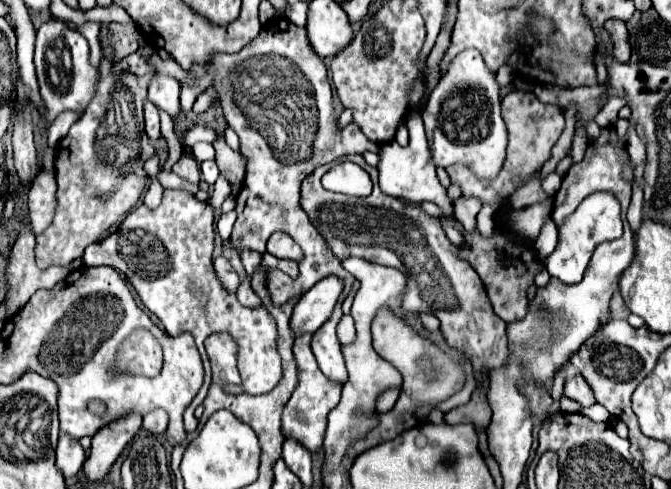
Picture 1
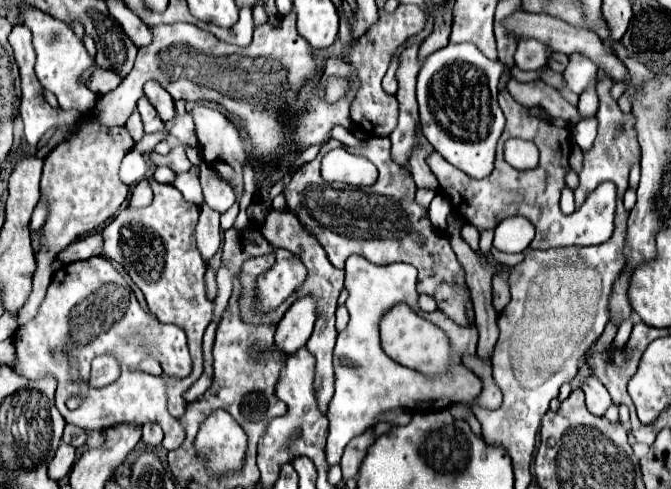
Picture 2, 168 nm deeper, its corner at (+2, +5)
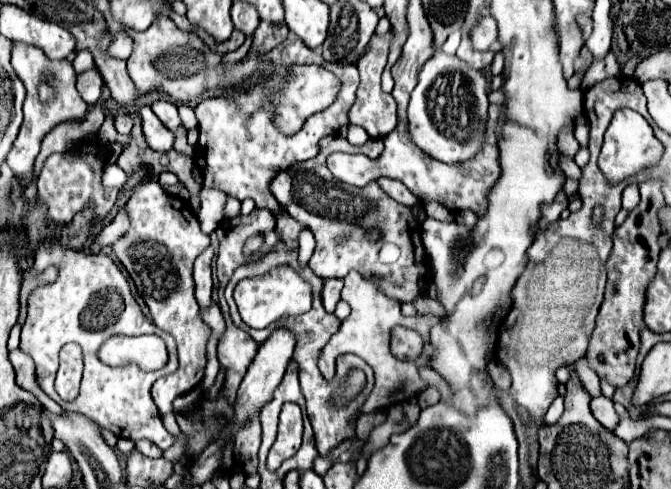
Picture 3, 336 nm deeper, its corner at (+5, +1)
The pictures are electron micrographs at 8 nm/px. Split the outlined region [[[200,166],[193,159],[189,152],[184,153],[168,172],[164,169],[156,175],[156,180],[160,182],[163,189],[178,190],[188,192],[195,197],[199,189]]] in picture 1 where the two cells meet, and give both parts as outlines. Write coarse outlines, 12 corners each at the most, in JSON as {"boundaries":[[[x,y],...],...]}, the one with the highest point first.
{"boundaries":[[[189,152],[172,167],[172,172],[192,184],[200,182],[200,166]],[[160,169],[156,180],[163,189],[188,192],[194,197],[199,183]]]}

